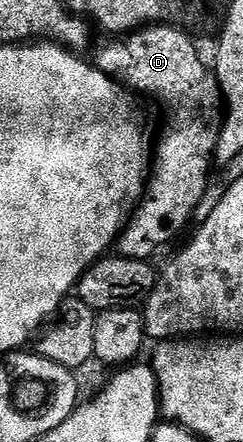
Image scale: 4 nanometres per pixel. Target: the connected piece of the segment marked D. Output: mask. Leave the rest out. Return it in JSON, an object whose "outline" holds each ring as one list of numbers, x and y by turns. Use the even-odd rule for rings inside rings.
{"outline":[[174,23,153,24,110,42,112,44,96,50,95,67,132,93,148,96,167,108,167,129,159,145,154,145,153,163,149,169,151,196,144,195,138,201,139,209,137,204,117,241,118,255,126,260,150,261,151,256,157,255,186,230,187,223,192,223,198,203,207,192,207,171,213,168,225,105,208,61,207,64,203,61,190,34,182,32]]}

